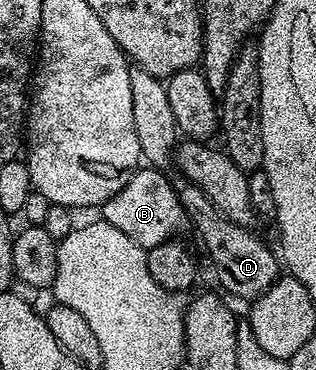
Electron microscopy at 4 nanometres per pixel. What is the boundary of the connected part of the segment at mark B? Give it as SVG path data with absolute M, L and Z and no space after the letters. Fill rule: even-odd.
M141 167L126 183L126 187L122 187L122 191L117 193L108 200L102 207L102 220L110 223L110 227L118 227L118 231L122 231L122 235L130 235L130 239L134 239L134 243L138 243L145 251L158 247L162 243L173 240L177 236L176 233L183 225L186 225L184 208L176 194L176 186L170 180L168 182L167 172L161 171L155 167Z

